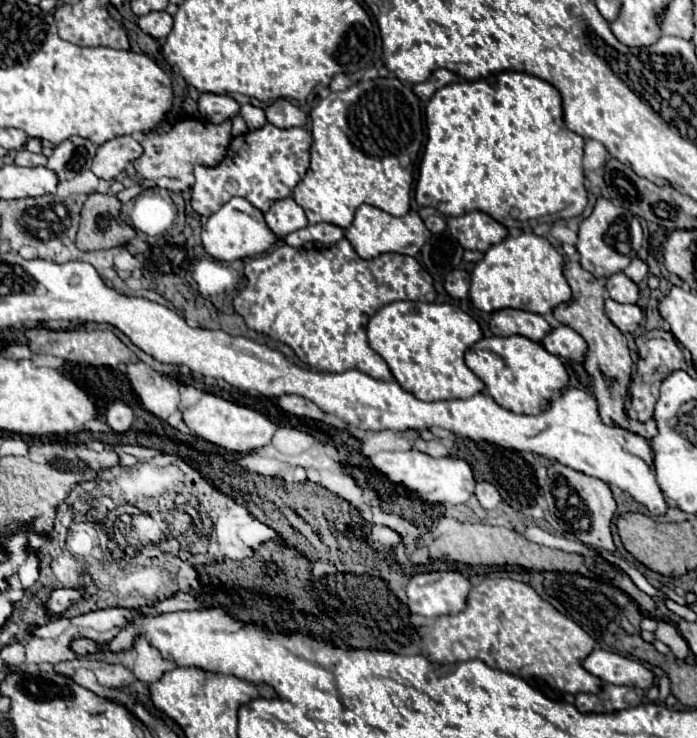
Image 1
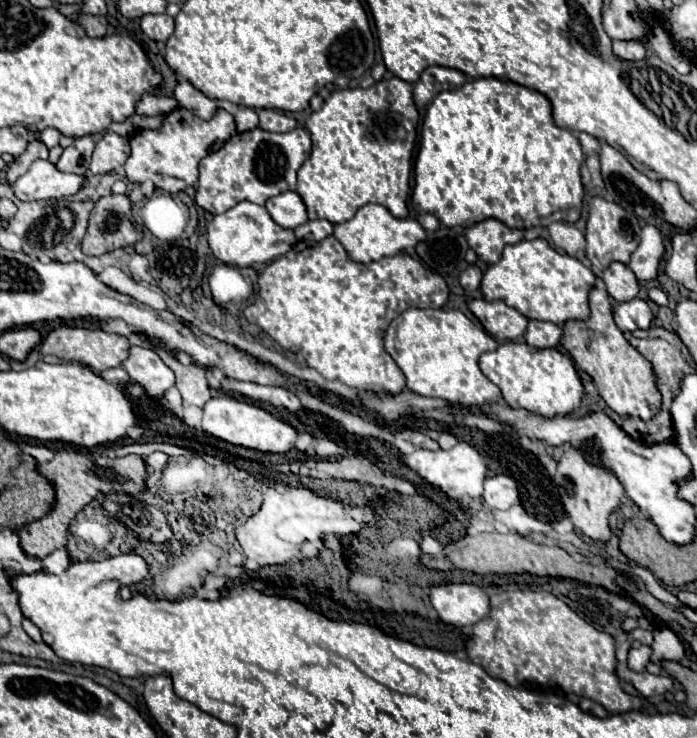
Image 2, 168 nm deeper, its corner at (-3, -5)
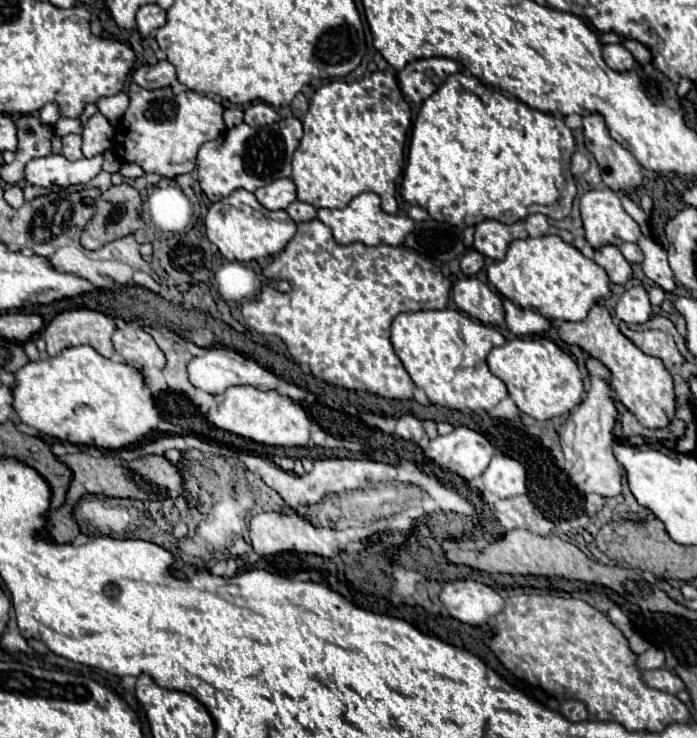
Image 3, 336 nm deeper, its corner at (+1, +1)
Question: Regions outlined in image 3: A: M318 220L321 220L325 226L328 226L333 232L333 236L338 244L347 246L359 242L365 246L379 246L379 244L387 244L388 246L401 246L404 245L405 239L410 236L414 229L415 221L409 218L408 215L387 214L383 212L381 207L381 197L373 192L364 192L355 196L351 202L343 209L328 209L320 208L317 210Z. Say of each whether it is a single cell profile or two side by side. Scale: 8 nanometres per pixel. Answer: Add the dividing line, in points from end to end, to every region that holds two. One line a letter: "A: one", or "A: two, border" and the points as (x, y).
A: one

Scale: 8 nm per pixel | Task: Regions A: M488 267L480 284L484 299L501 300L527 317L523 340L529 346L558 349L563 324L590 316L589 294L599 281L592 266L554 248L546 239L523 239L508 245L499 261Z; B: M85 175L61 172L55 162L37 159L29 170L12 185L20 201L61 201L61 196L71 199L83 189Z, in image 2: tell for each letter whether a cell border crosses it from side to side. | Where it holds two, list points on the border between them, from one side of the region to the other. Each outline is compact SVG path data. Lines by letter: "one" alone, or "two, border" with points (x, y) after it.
A: two, border (528, 319), (548, 320), (561, 327)
B: one

